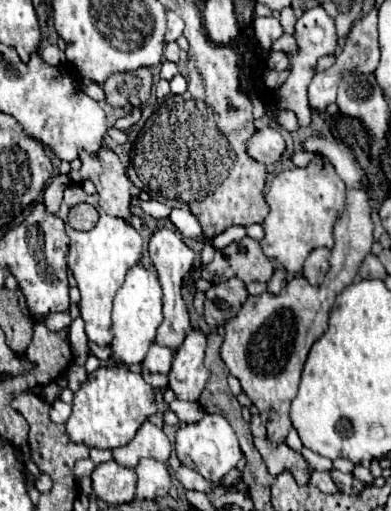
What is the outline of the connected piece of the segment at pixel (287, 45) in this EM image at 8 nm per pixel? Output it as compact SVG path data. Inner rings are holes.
M281 35L273 45L271 45L271 51L295 51L297 47L295 47L295 41L293 41L293 37L291 35Z

